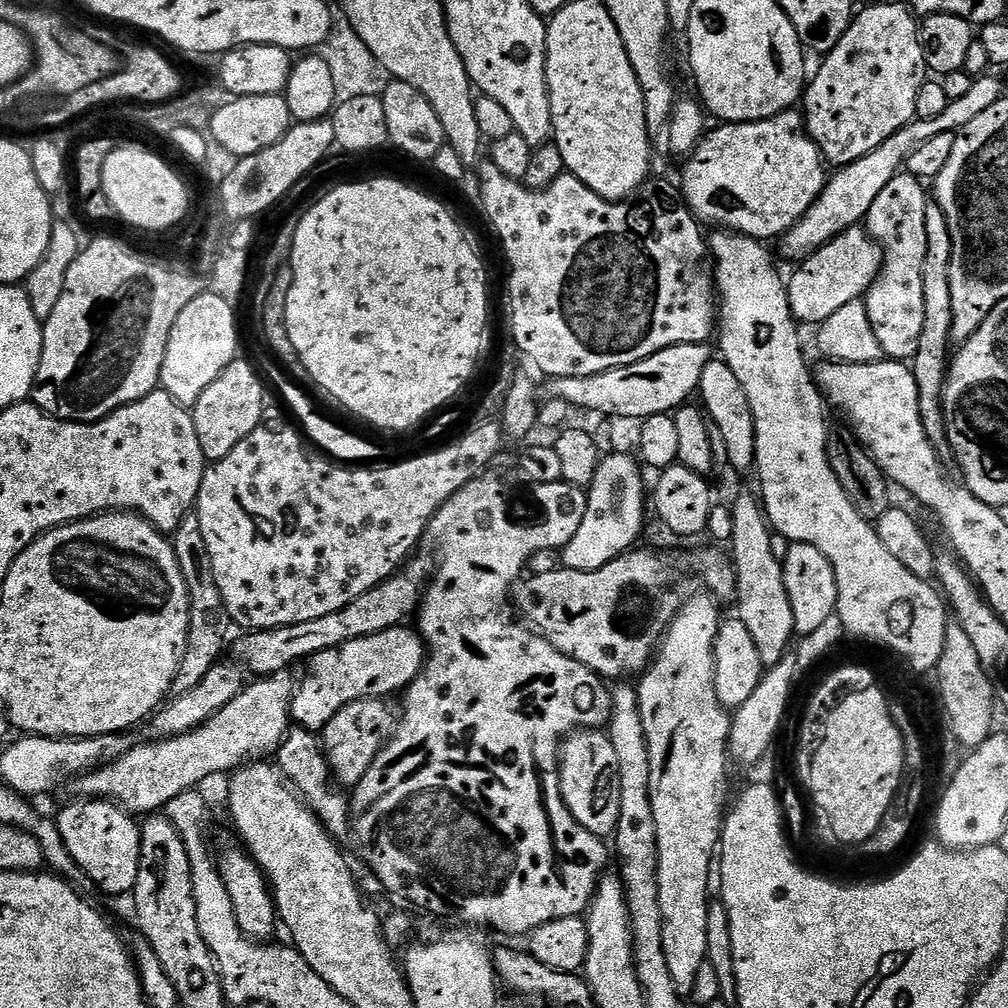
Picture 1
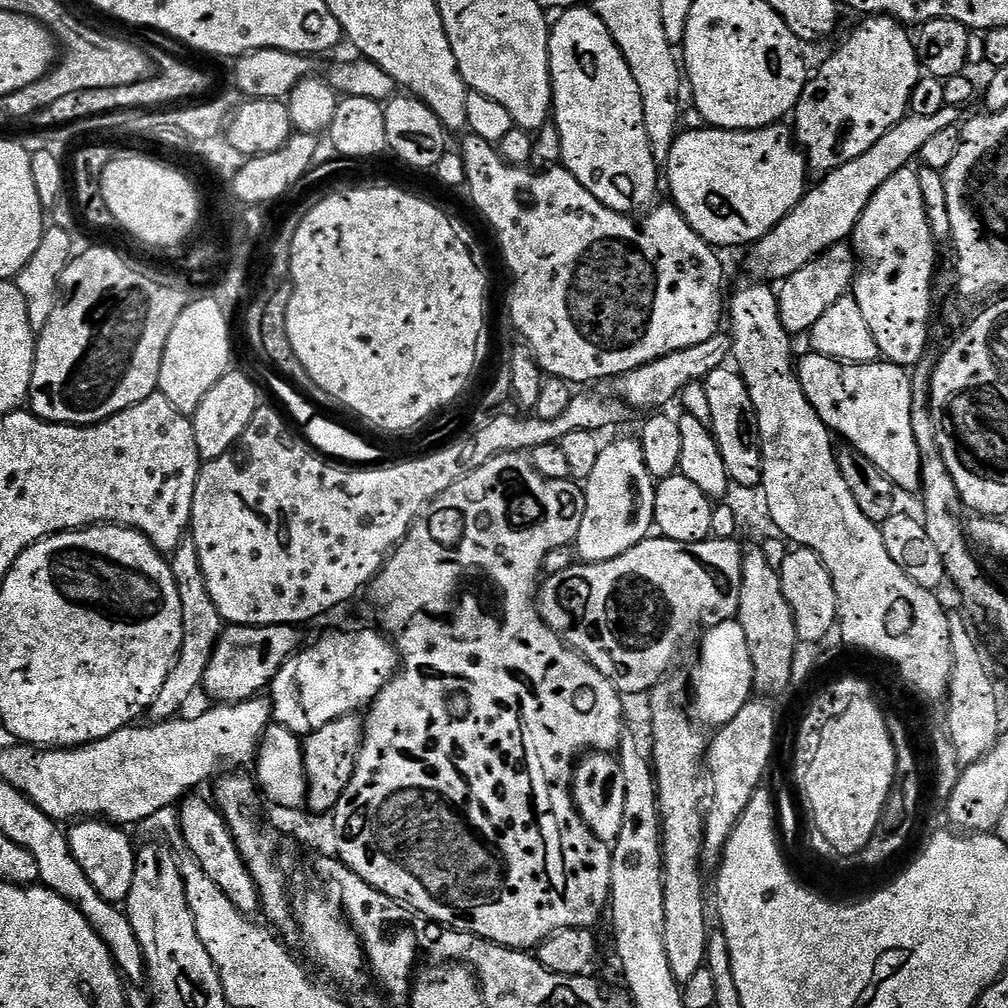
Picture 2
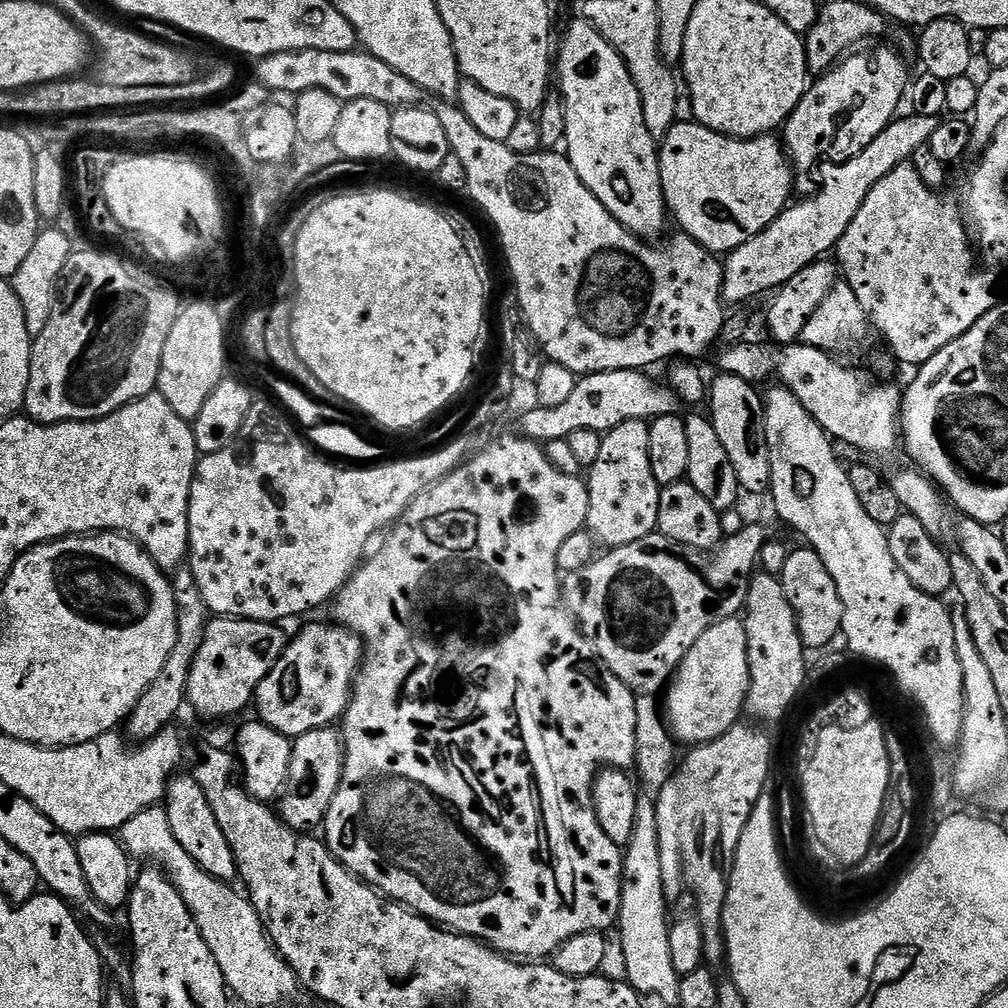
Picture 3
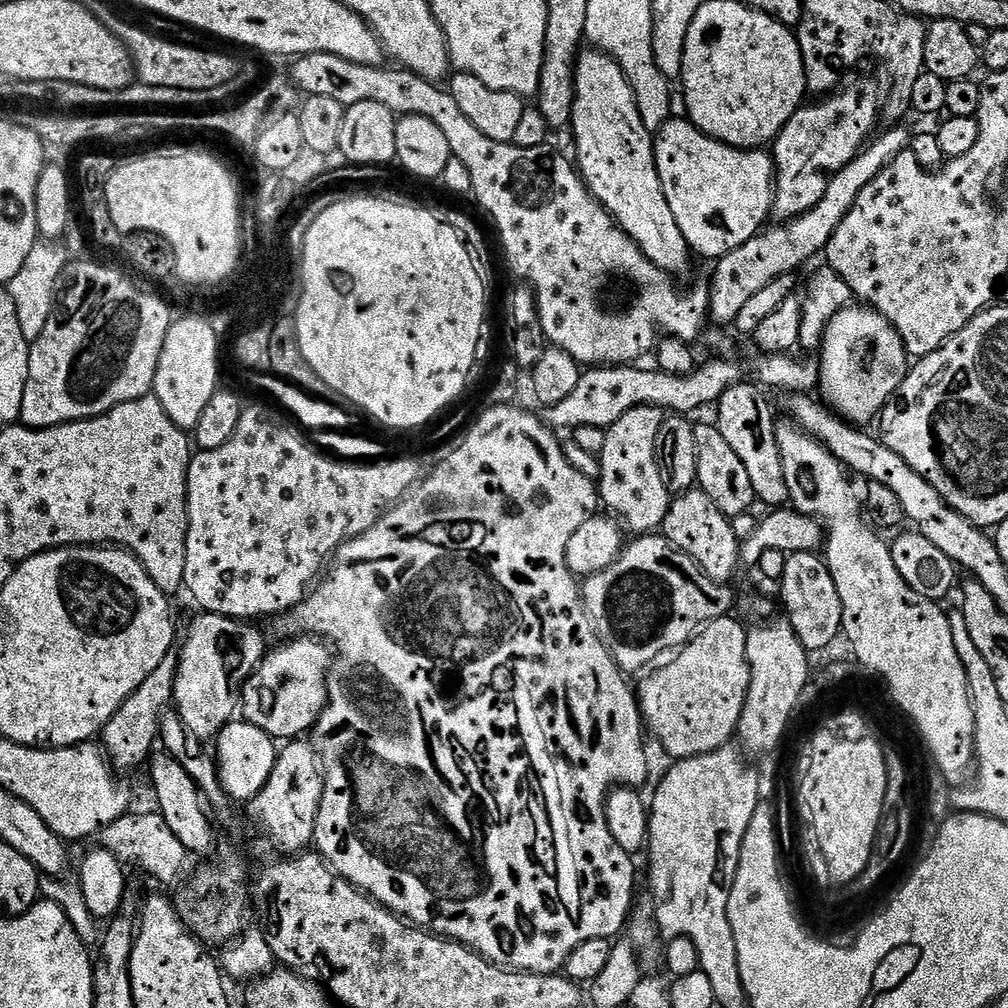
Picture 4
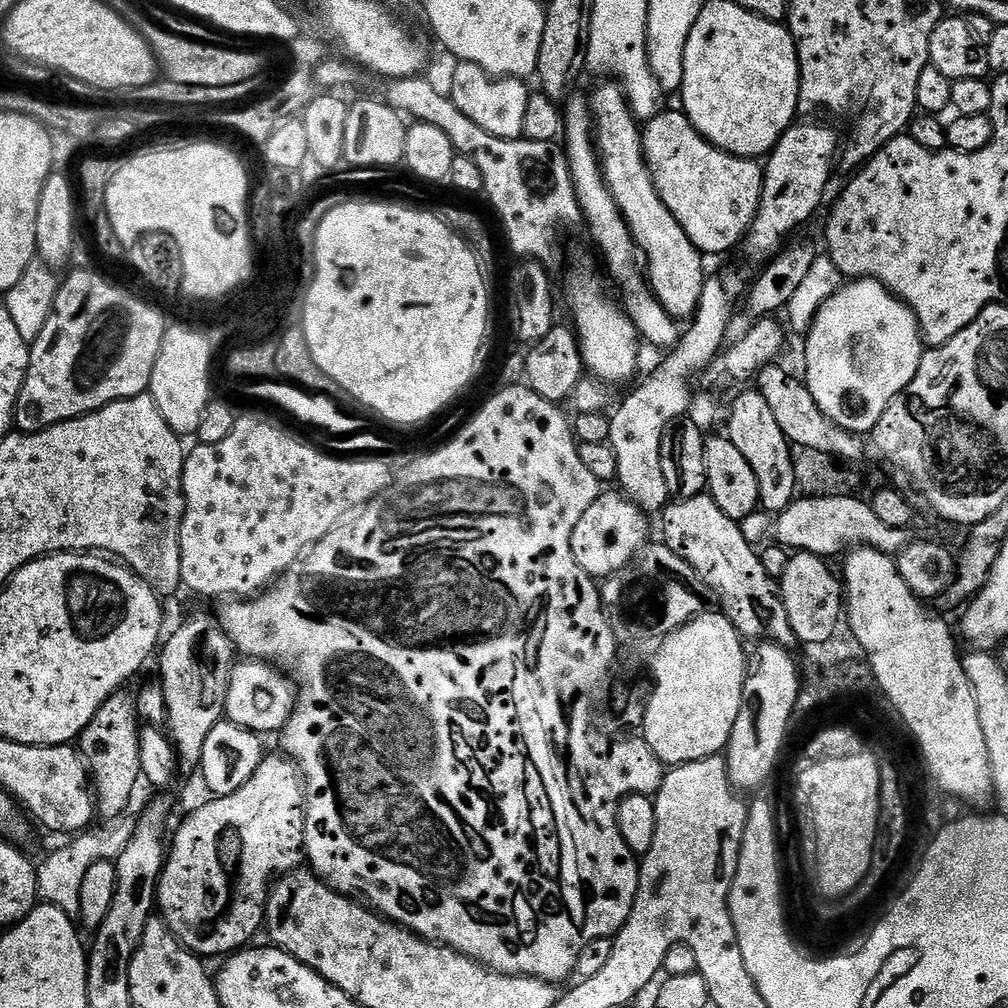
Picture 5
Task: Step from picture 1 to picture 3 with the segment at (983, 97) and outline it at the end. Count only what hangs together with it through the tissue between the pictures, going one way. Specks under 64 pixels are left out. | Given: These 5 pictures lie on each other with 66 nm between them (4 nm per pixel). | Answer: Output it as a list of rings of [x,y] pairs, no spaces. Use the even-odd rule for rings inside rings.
[[[901,115],[888,124],[886,130],[882,130],[882,134],[878,134],[866,150],[862,150],[862,154],[850,158],[845,164],[825,167],[824,180],[822,176],[822,183],[811,196],[797,199],[785,208],[781,216],[774,218],[762,234],[754,234],[750,242],[742,242],[742,246],[727,253],[723,261],[725,305],[744,304],[763,292],[778,290],[790,282],[798,270],[806,270],[806,266],[827,257],[835,249],[842,234],[846,234],[846,226],[854,222],[854,214],[862,210],[866,194],[870,194],[870,190],[874,190],[874,186],[882,182],[890,170],[899,164],[909,163],[914,150],[928,143],[940,125],[940,120],[935,116],[907,115]]]

